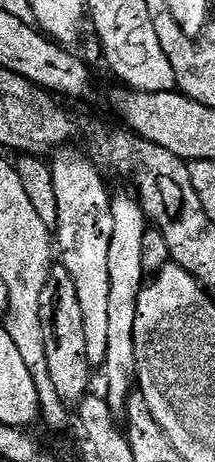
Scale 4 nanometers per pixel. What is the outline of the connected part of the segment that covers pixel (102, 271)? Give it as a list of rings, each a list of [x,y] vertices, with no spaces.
[[[59,150],[50,161],[53,174],[53,190],[57,190],[57,222],[53,225],[53,240],[57,245],[57,256],[61,267],[69,270],[69,278],[77,286],[77,302],[81,302],[81,319],[85,322],[85,354],[89,354],[92,369],[105,365],[105,354],[109,350],[109,242],[113,238],[112,193],[107,193],[104,173],[94,160],[79,152]]]

